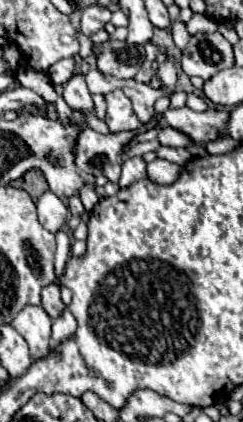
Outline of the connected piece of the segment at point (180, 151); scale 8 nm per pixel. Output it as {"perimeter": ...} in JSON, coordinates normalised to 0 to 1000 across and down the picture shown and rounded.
{"perimeter":[[[658,346],[642,355],[642,370],[675,374],[675,379],[700,379],[700,384],[716,384],[733,393],[757,393],[790,374],[765,351],[675,351],[675,346]]]}

